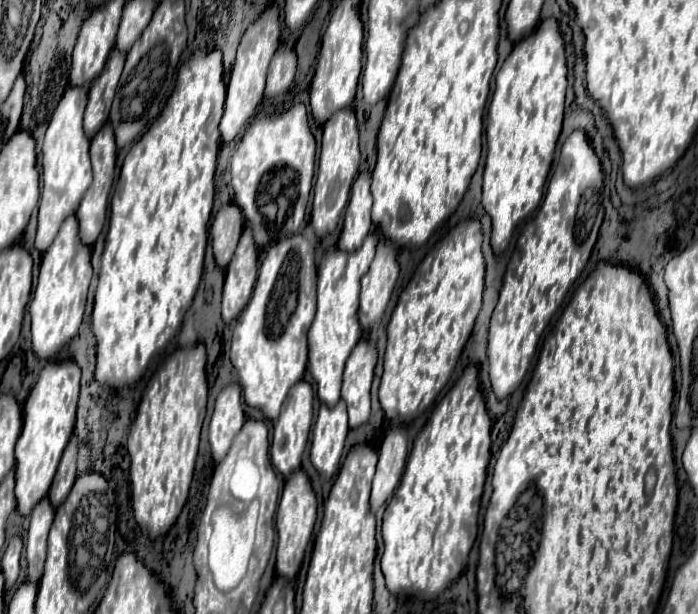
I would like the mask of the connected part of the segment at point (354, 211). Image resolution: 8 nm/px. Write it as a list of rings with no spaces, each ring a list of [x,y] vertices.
[[[361,172],[353,184],[349,206],[345,210],[345,222],[343,232],[339,238],[339,250],[343,252],[355,252],[361,248],[363,240],[371,234],[371,174]]]

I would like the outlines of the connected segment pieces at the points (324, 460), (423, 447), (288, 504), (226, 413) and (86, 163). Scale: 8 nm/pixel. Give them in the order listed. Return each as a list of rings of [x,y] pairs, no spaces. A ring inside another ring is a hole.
[[[341,400],[337,406],[321,406],[319,418],[313,428],[311,462],[323,478],[331,478],[341,464],[345,438],[347,438],[347,406]]]
[[[469,366],[437,405],[425,427],[415,438],[415,446],[407,460],[407,470],[383,516],[384,540],[383,574],[391,594],[405,594],[415,598],[437,598],[453,580],[457,580],[467,564],[469,552],[477,538],[477,516],[481,494],[487,478],[487,464],[491,458],[492,419],[488,414],[480,387],[478,370]]]
[[[297,470],[295,474],[291,474],[291,478],[287,478],[285,488],[283,488],[283,496],[277,508],[277,574],[283,576],[285,580],[293,582],[303,556],[305,556],[305,548],[311,540],[311,532],[315,526],[315,518],[317,518],[317,498],[313,494],[311,482],[307,478],[307,474],[303,470]]]
[[[231,384],[227,386],[215,400],[213,418],[209,424],[209,442],[211,442],[211,454],[215,462],[221,462],[235,436],[245,424],[245,412],[241,406],[241,386]]]
[[[67,88],[67,94],[63,94],[59,106],[55,108],[55,114],[49,122],[45,142],[43,142],[43,192],[39,200],[39,228],[37,228],[37,250],[45,252],[61,224],[67,216],[75,214],[79,208],[81,198],[85,196],[87,188],[93,182],[91,172],[91,160],[89,160],[89,146],[91,140],[85,136],[83,130],[83,112],[87,106],[87,90],[71,90]]]

